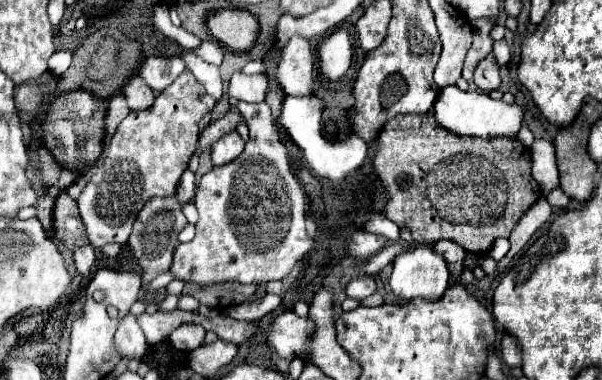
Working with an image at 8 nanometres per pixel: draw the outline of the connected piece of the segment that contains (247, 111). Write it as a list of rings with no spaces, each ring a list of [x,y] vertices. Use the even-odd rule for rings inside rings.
[[[239,101],[237,107],[249,125],[249,141],[235,161],[213,167],[199,181],[195,193],[199,211],[195,239],[175,249],[169,269],[175,279],[185,283],[269,283],[283,279],[313,247],[305,233],[303,213],[285,213],[283,217],[283,209],[305,209],[305,191],[291,171],[287,147],[279,139],[271,107],[245,101]]]

